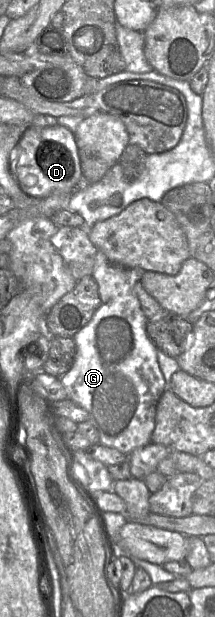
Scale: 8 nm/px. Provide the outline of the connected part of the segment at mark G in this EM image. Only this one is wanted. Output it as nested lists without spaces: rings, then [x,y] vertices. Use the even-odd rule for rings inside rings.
[[[97,251],[91,277],[98,285],[100,305],[91,320],[73,336],[76,357],[72,367],[60,377],[68,398],[88,412],[89,419],[98,430],[99,443],[125,455],[151,442],[156,406],[167,389],[157,359],[157,348],[146,332],[147,318],[133,290],[135,283],[141,282],[142,275],[142,270],[113,264]]]

